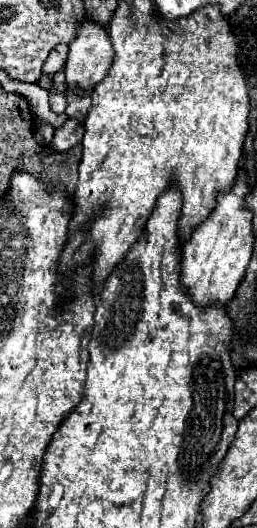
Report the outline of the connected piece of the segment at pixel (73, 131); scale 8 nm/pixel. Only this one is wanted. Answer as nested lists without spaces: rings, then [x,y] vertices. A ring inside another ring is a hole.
[[[65,120],[65,124],[55,130],[49,148],[53,152],[65,152],[75,144],[79,144],[81,138],[83,138],[83,126],[77,120]]]

